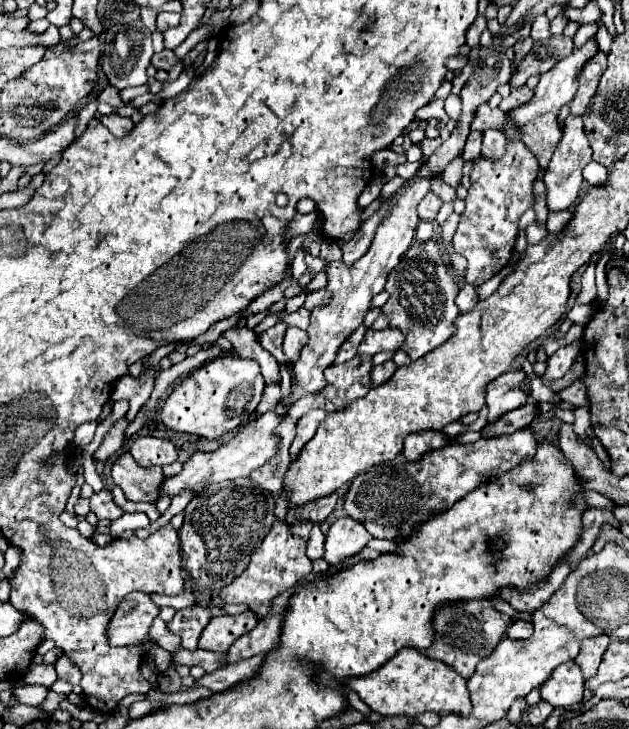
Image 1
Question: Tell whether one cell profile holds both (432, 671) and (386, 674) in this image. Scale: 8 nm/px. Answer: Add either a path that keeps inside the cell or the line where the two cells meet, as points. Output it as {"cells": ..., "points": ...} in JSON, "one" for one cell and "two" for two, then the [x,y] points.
{"cells":"one","points":[[408,674]]}

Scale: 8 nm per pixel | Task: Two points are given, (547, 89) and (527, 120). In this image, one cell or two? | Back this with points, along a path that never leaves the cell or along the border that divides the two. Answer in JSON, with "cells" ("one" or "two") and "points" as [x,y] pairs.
{"cells":"one","points":[[542,107]]}

